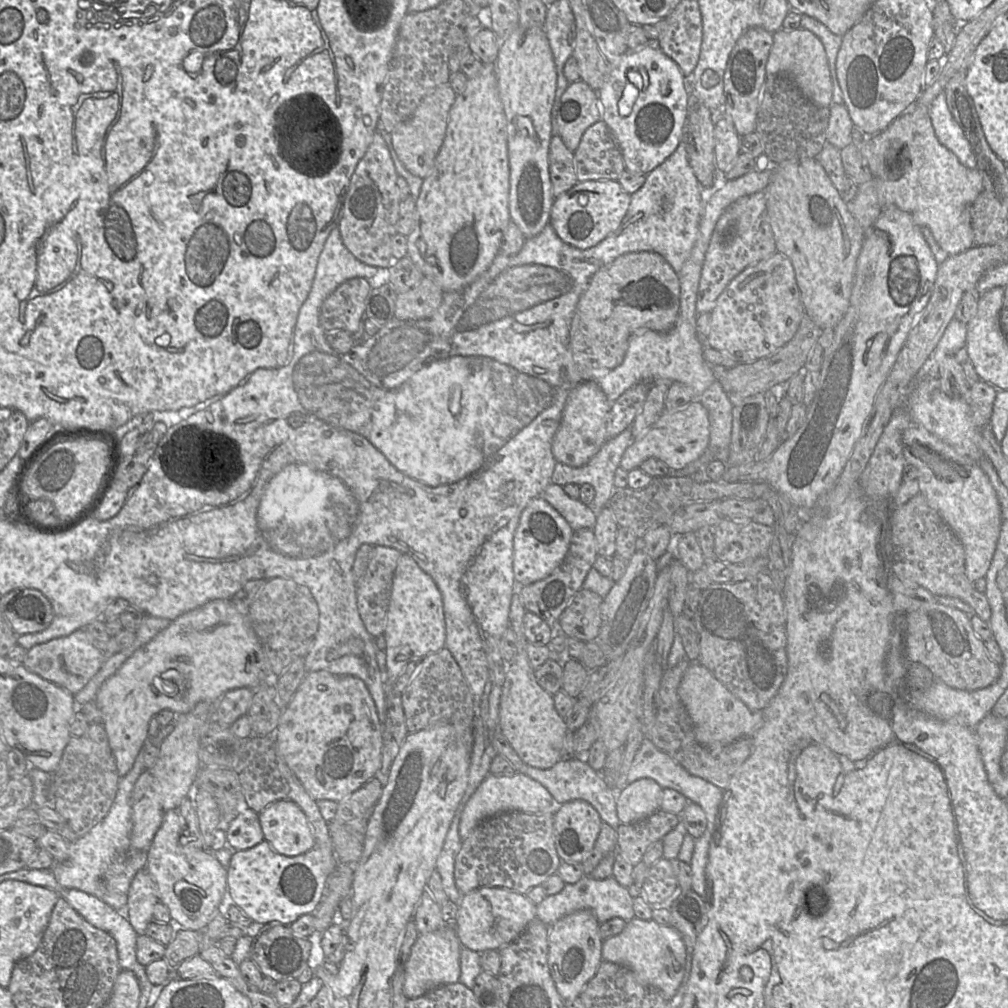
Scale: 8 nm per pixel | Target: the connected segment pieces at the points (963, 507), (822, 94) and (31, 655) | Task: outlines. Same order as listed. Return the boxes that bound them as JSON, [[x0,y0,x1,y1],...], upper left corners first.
[[902,425,1001,582],[766,28,833,108],[22,629,106,695]]

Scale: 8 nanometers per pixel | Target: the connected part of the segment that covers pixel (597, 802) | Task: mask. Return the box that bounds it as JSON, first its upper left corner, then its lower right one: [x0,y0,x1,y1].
[519,758,620,829]

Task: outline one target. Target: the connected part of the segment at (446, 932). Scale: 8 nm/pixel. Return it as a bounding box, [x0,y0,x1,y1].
[404,928,461,999]

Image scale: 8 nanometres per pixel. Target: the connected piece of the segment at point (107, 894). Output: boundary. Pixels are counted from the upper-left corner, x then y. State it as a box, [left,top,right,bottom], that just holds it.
[50,746,147,913]

